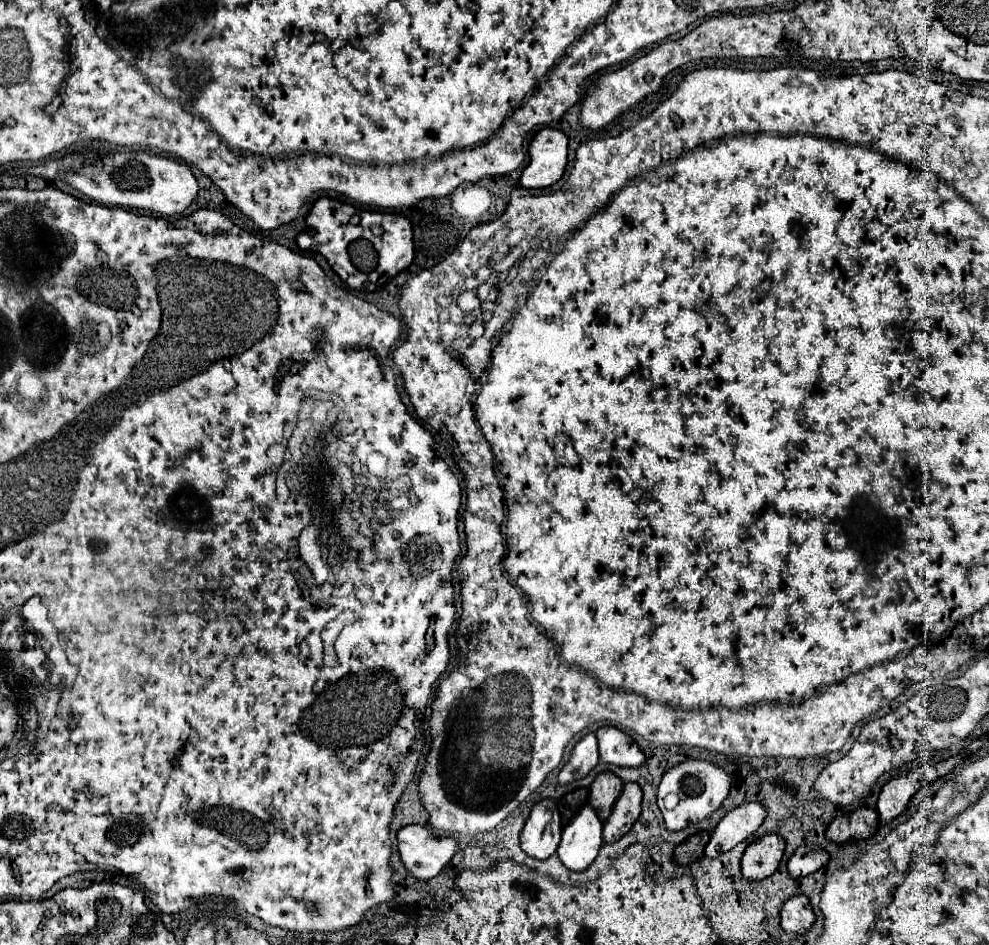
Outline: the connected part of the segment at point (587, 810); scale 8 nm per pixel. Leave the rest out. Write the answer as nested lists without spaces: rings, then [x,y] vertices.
[[[585,804],[561,834],[561,844],[557,848],[559,860],[569,870],[585,870],[597,858],[597,852],[603,844],[601,830],[603,824],[597,818],[595,810],[589,804]]]

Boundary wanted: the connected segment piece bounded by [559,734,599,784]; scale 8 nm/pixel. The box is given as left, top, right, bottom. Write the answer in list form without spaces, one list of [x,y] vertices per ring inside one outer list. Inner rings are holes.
[[[587,734],[575,744],[569,762],[561,768],[559,784],[569,784],[573,780],[585,778],[595,768],[597,762],[599,762],[599,750],[595,734]]]

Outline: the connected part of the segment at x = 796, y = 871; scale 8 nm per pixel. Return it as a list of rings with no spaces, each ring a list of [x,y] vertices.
[[[799,846],[787,862],[787,872],[793,880],[809,876],[827,866],[829,854],[819,846]]]

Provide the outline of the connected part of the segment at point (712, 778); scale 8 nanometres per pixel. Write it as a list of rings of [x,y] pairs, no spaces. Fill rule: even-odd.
[[[687,760],[687,762],[681,762],[681,766],[673,766],[673,770],[669,770],[665,774],[665,778],[661,780],[659,796],[657,796],[659,798],[659,808],[663,812],[665,828],[669,832],[679,832],[679,830],[685,830],[691,824],[697,824],[697,822],[705,820],[705,818],[709,818],[721,806],[721,802],[727,798],[729,786],[731,786],[731,782],[729,782],[729,776],[725,774],[725,770],[711,764],[711,762]],[[669,792],[675,792],[679,796],[679,804],[673,810],[667,810],[667,808],[661,806],[663,798]]]

